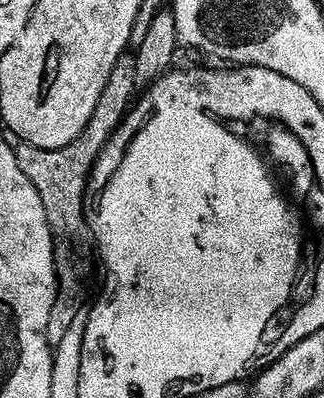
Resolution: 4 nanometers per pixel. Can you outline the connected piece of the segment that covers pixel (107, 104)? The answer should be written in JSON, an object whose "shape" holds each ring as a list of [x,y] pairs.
{"shape":[[[126,53],[115,65],[107,81],[107,89],[103,89],[103,97],[99,97],[99,105],[87,129],[77,140],[63,149],[48,151],[24,145],[16,151],[23,173],[27,173],[31,185],[35,185],[35,189],[39,189],[39,197],[43,197],[43,209],[47,209],[49,224],[57,238],[57,300],[51,308],[51,321],[45,330],[49,345],[54,349],[59,345],[59,341],[63,341],[69,326],[75,322],[78,311],[86,306],[85,298],[88,297],[89,286],[93,283],[93,267],[89,262],[95,259],[95,240],[90,212],[85,212],[85,194],[88,191],[90,194],[91,191],[93,167],[99,161],[105,146],[109,144],[110,137],[125,122],[125,116],[129,114],[138,96],[137,90],[137,61],[132,54]]]}

